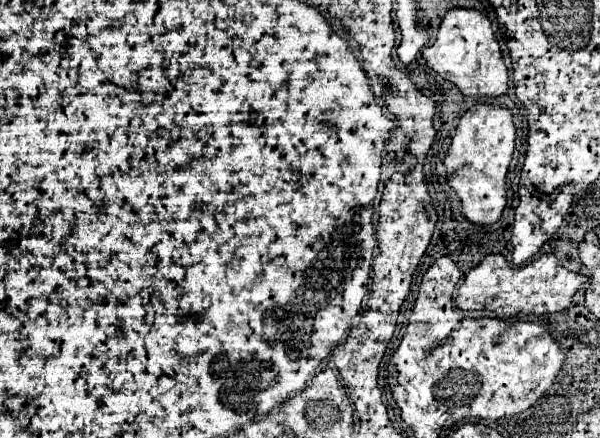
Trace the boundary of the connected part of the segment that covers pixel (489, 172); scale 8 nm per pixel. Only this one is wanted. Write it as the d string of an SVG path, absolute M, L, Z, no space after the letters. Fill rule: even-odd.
M475 103L461 117L451 147L445 155L445 169L451 187L461 201L461 213L477 225L495 223L505 209L507 169L515 151L515 123L511 109L491 103Z

